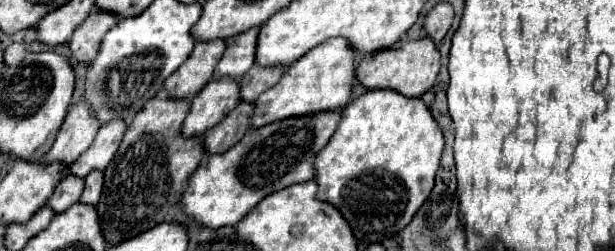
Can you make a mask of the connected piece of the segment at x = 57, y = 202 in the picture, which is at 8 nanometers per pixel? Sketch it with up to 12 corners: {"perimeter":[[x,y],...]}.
{"perimeter":[[65,175],[47,199],[61,213],[79,201],[83,179]]}

